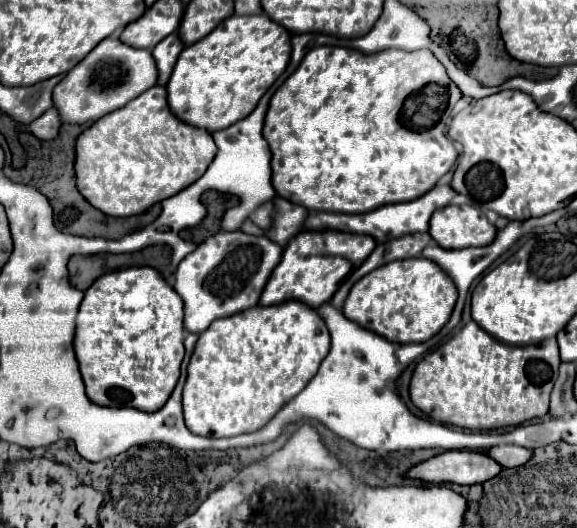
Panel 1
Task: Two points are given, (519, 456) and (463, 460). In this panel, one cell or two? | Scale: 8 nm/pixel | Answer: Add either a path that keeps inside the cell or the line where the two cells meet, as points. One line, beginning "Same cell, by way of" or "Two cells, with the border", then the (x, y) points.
Two cells, with the border (485, 451), (490, 457), (492, 457), (492, 459), (495, 459), (496, 461), (498, 461), (498, 463), (501, 463), (504, 469)

